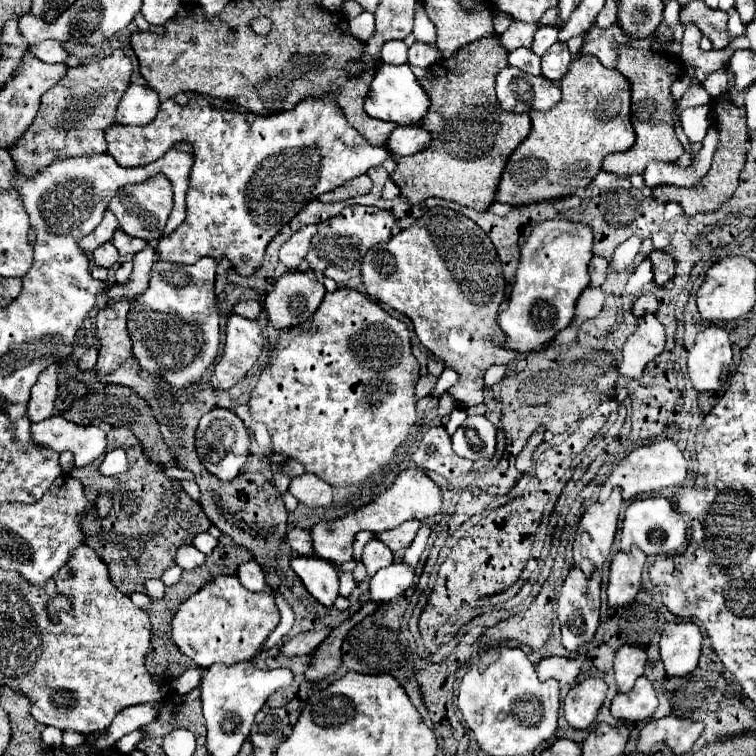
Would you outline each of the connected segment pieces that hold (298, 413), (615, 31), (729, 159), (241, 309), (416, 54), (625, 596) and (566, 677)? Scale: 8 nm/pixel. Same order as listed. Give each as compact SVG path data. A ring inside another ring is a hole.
M337 288L333 294L329 294L329 292L325 294L321 306L317 308L315 316L311 316L311 320L305 320L303 324L289 328L287 332L281 334L281 338L275 344L275 350L271 352L271 360L269 360L267 368L261 372L259 382L257 382L255 390L251 392L249 410L251 410L253 420L263 422L267 426L271 440L273 440L273 448L277 452L283 452L289 458L299 460L307 472L317 474L319 478L323 478L325 482L329 482L333 486L351 486L351 484L359 484L359 482L367 480L375 472L379 472L389 462L389 458L393 456L397 446L407 438L411 426L415 424L415 402L417 402L415 400L415 384L417 384L417 380L419 380L419 362L411 352L407 324L403 320L393 318L377 302L369 300L361 292L357 292L353 288Z
M617 22L605 30L595 26L595 28L591 28L591 32L585 34L579 54L591 54L605 68L613 68L615 54L617 54L615 48L619 48L619 44L629 44L629 40L627 40L627 36L623 36L623 30L617 28Z
M721 94L711 100L711 110L713 110L713 126L719 130L719 146L713 154L713 166L709 174L701 180L701 190L697 188L679 188L679 186L659 186L653 190L653 198L659 202L677 202L683 206L685 216L695 216L699 212L717 212L723 202L727 202L737 184L739 184L739 172L743 170L745 164L745 154L747 154L747 124L745 124L745 108L735 106L727 94Z
M245 300L245 302L239 302L239 304L233 308L233 312L235 312L237 316L247 318L247 320L257 320L257 316L259 316L259 312L261 312L261 304L259 304L259 300Z
M415 42L409 48L409 64L419 66L419 68L429 68L441 58L439 50L435 44L425 44L425 42Z
M631 548L631 552L617 552L613 556L607 584L609 606L625 606L633 602L635 594L639 592L643 558L637 552L639 548Z
M577 654L573 658L563 658L563 656L549 656L543 658L535 668L541 680L547 678L555 678L561 684L573 684L577 674L581 672L581 664L583 664L585 656Z

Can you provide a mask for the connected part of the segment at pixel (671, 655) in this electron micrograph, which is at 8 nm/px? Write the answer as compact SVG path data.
M665 622L659 640L661 660L669 676L687 676L701 654L701 632L695 622Z

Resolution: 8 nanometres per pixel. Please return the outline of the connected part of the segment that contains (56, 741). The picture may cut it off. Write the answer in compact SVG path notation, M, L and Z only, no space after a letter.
M47 726L43 732L41 732L41 740L43 744L47 746L59 746L61 744L61 730L53 728L53 726Z

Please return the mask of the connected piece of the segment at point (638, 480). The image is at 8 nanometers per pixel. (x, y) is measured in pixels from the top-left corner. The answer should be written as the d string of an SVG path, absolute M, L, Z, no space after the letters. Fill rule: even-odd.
M663 440L663 442L655 442L655 444L647 444L647 446L639 446L635 448L629 456L625 456L613 470L609 484L611 486L619 486L623 490L623 500L633 500L663 488L671 488L677 486L685 480L687 474L687 462L681 454L681 450L677 448L677 444L673 440Z

